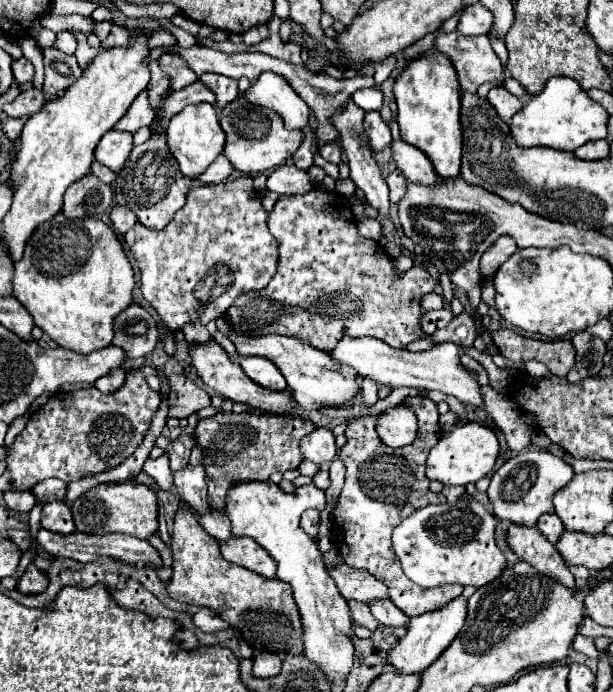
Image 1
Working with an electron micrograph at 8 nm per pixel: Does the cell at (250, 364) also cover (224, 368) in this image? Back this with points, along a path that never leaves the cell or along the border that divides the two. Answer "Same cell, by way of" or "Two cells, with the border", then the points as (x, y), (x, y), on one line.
Two cells, with the border (237, 362), (242, 367), (242, 370), (244, 370), (245, 375), (253, 383), (256, 383), (257, 387), (262, 387), (267, 391), (275, 393), (287, 391)

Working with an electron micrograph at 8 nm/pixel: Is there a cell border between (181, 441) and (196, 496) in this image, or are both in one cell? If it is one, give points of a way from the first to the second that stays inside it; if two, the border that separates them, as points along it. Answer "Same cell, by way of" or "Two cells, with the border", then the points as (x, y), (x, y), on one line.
Two cells, with the border (173, 473), (176, 473), (178, 470), (184, 468), (186, 464), (188, 464), (192, 453), (192, 448), (194, 448), (194, 446), (196, 445)

